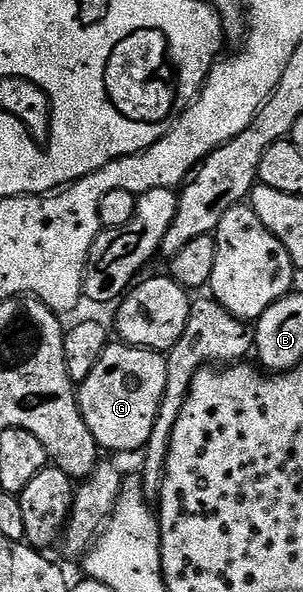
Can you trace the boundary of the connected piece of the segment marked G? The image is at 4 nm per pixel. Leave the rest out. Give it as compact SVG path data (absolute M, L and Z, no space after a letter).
M122 343L108 344L101 355L97 367L87 378L77 385L79 410L85 419L85 427L93 431L93 439L100 450L111 453L135 453L147 448L149 435L153 435L153 423L157 423L157 411L161 407L161 399L165 395L165 375L167 374L167 358L162 352L153 349L142 349L136 345Z

